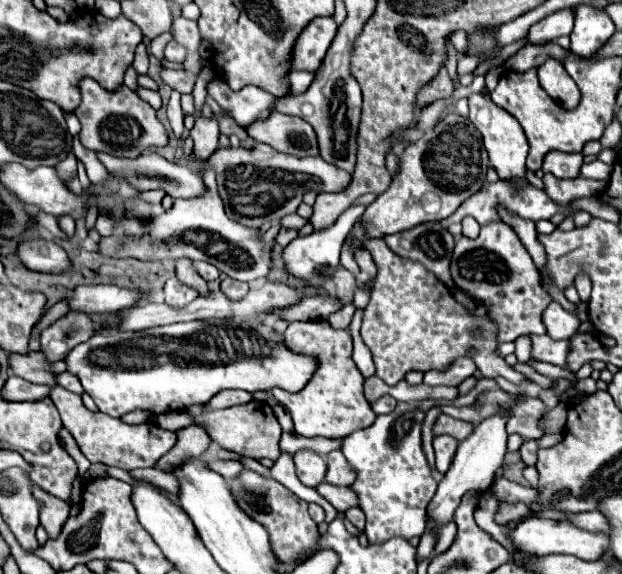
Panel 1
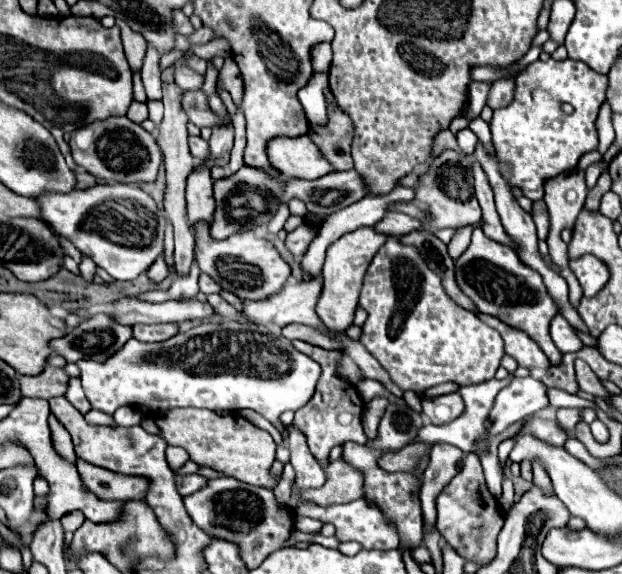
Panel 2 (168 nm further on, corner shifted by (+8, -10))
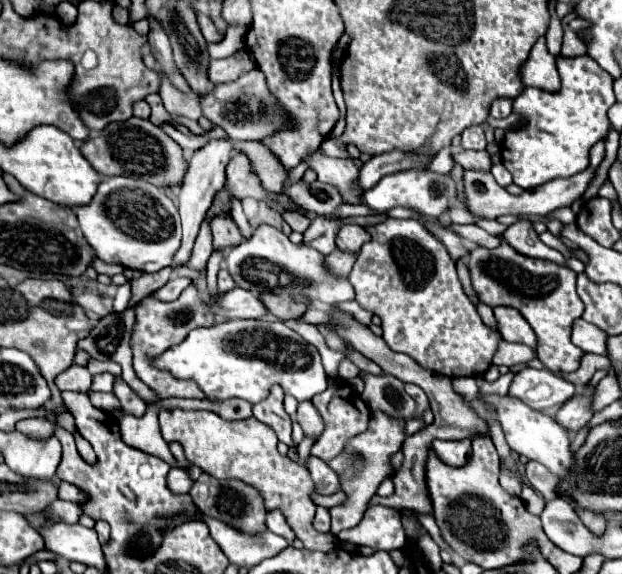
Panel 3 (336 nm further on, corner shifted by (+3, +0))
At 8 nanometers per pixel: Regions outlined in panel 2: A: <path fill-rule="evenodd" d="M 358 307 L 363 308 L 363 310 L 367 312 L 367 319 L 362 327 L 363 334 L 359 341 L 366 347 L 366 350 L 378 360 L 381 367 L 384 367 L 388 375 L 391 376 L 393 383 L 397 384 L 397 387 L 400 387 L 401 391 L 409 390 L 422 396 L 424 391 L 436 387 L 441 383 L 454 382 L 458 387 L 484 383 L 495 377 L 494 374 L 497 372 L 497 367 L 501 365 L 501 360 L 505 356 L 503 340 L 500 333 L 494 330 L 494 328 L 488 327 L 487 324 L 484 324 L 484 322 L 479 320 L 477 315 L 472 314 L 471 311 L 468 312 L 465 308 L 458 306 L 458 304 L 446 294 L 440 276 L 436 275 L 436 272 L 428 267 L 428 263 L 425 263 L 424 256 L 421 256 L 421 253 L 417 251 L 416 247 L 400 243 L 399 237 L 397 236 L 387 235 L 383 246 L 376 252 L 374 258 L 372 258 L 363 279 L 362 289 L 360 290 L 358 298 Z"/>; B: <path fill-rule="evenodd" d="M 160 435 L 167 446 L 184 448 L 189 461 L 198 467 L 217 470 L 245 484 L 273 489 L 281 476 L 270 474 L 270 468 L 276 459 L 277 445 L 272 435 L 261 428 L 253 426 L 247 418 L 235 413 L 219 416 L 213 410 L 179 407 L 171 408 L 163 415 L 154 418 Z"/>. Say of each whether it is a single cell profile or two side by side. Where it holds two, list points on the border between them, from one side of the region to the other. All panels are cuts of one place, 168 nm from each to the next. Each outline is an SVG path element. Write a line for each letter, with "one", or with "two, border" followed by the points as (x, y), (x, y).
A: one
B: one

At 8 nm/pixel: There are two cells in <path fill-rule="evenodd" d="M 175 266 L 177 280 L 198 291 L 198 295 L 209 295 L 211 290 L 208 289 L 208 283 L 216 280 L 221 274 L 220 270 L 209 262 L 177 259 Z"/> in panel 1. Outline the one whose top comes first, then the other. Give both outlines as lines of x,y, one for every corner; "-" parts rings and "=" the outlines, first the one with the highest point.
177,259
175,260
175,266
176,277
181,284
198,291
198,295
209,295
211,293
211,290
208,289
209,282
204,281
204,278
197,274
197,270
191,260
=
192,261
197,274
200,274
201,278
204,278
204,281
211,282
211,280
216,280
220,276
220,270
216,269
216,266
209,264
209,262
203,261

